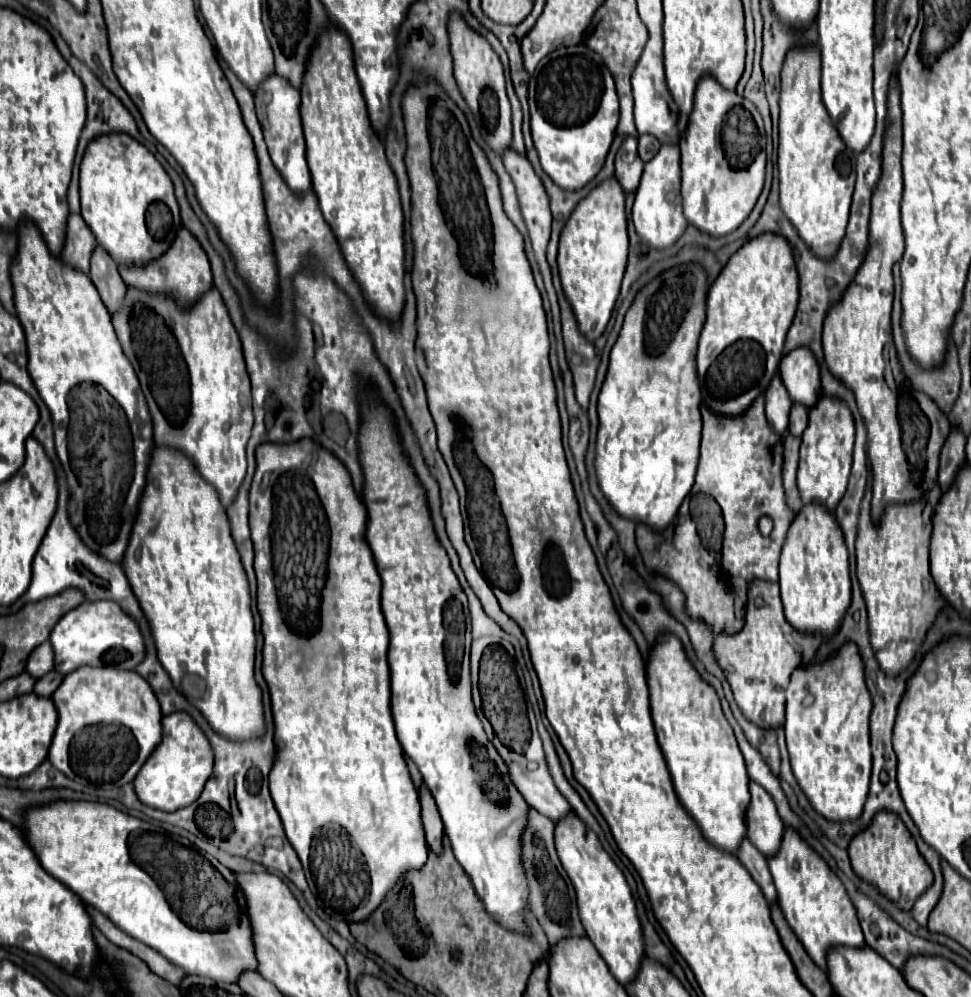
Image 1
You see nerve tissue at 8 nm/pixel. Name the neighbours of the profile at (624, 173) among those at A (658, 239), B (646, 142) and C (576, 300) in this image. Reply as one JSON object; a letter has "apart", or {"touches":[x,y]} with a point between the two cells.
{"A":{"touches":[640,177]},"B":{"touches":[637,151]},"C":{"touches":[620,184]}}

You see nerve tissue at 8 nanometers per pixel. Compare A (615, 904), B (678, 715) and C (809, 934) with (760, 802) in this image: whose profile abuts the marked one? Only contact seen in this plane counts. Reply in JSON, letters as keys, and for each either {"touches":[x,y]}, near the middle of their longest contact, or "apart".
{"A":"apart","B":{"touches":[746,809]},"C":{"touches":[779,844]}}

